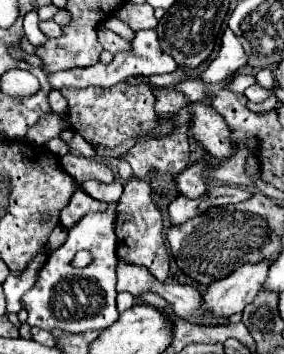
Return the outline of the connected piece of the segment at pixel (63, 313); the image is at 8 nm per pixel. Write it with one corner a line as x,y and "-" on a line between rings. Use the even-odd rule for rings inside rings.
111,203
105,213
85,215
73,229
67,233
67,241
47,257
45,267
39,273
39,281
21,297
23,309
29,313
27,323
31,327
41,329
63,329
67,333
81,333
81,331
95,331
111,327
119,313
115,305
115,235
113,235
113,219
115,219
115,205
-
87,249
95,261
85,269
71,267
71,259
77,251

